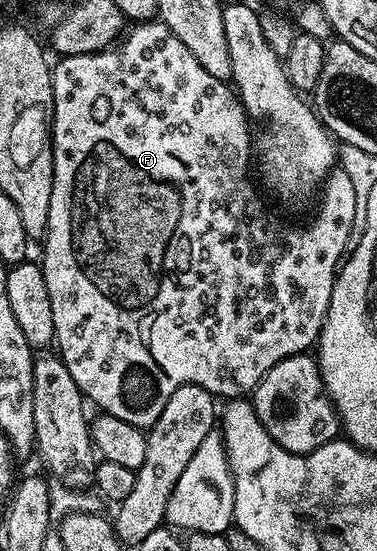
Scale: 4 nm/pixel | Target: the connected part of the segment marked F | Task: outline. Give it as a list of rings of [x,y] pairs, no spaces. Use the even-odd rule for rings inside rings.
[[[150,20],[148,22],[138,22],[128,27],[127,33],[116,44],[107,50],[100,50],[94,54],[80,54],[79,56],[61,56],[56,59],[53,71],[53,104],[51,107],[51,129],[53,132],[53,187],[51,188],[51,208],[47,212],[47,228],[43,245],[45,245],[45,255],[39,258],[39,265],[43,276],[47,280],[47,293],[51,296],[51,316],[55,320],[55,350],[67,364],[67,372],[71,372],[75,384],[79,384],[82,395],[90,403],[93,402],[98,407],[100,413],[110,414],[119,420],[127,420],[127,424],[135,424],[142,428],[148,428],[159,420],[159,412],[167,405],[167,400],[171,400],[171,392],[180,386],[198,386],[203,388],[208,394],[220,396],[222,399],[232,400],[248,395],[254,388],[261,383],[263,376],[279,364],[279,360],[287,360],[296,354],[304,354],[316,343],[318,336],[321,334],[321,325],[325,319],[325,313],[331,300],[331,288],[333,280],[337,276],[338,269],[343,261],[343,255],[350,245],[351,239],[355,234],[353,224],[355,214],[355,191],[351,185],[351,176],[340,168],[330,170],[323,183],[323,189],[320,191],[319,199],[321,203],[317,206],[317,211],[313,214],[313,219],[306,226],[292,226],[289,222],[280,222],[271,211],[265,207],[263,199],[257,195],[257,190],[253,187],[253,182],[249,179],[249,170],[251,174],[251,159],[255,154],[255,134],[249,131],[251,119],[245,113],[245,105],[242,104],[240,97],[235,93],[234,87],[229,82],[221,82],[195,56],[191,56],[191,51],[183,45],[183,40],[175,36],[160,20]]]

